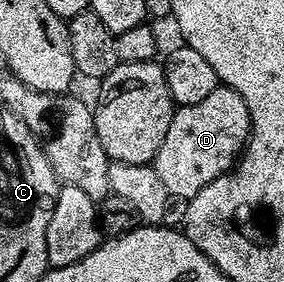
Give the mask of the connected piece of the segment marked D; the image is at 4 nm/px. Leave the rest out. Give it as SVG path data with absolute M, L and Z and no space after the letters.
M223 84L216 85L214 92L205 96L199 104L176 106L154 163L162 184L166 184L166 192L173 199L181 200L202 192L206 184L235 167L244 147L248 145L251 132L252 121L246 100Z

